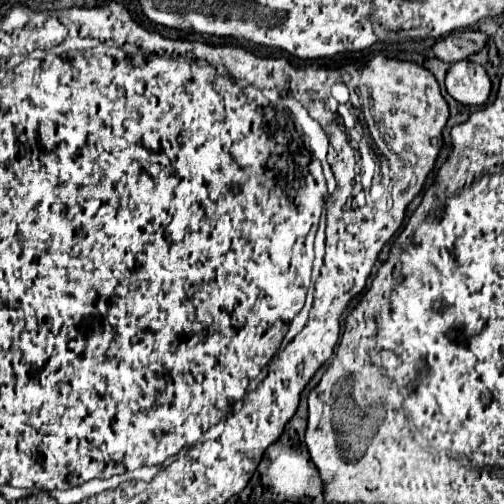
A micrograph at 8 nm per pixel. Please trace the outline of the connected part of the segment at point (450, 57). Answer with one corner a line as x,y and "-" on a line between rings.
463,30
463,32
453,32
445,40
437,42
431,52
435,58
443,62
459,62
465,60
467,56
479,52
487,42
487,36
477,32
477,30

